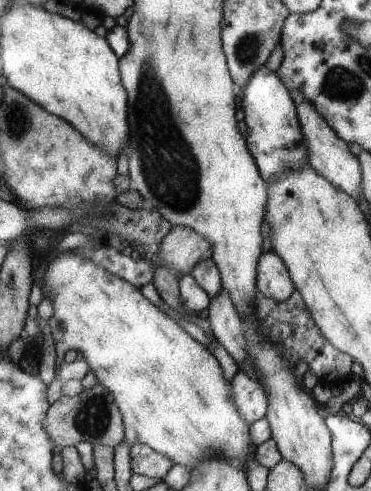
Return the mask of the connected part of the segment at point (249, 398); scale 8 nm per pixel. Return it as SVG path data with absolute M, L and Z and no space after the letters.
M238 370L231 384L238 411L241 411L241 415L251 424L269 413L268 393L258 380Z

